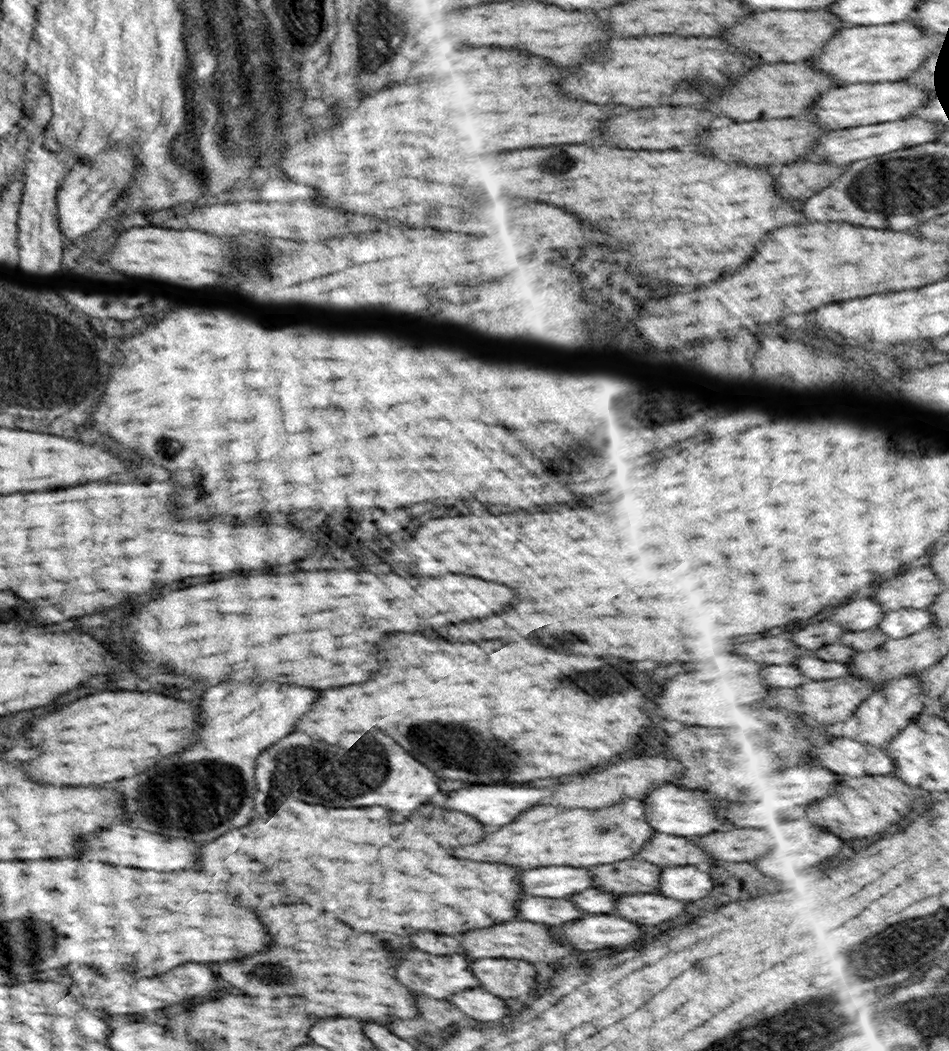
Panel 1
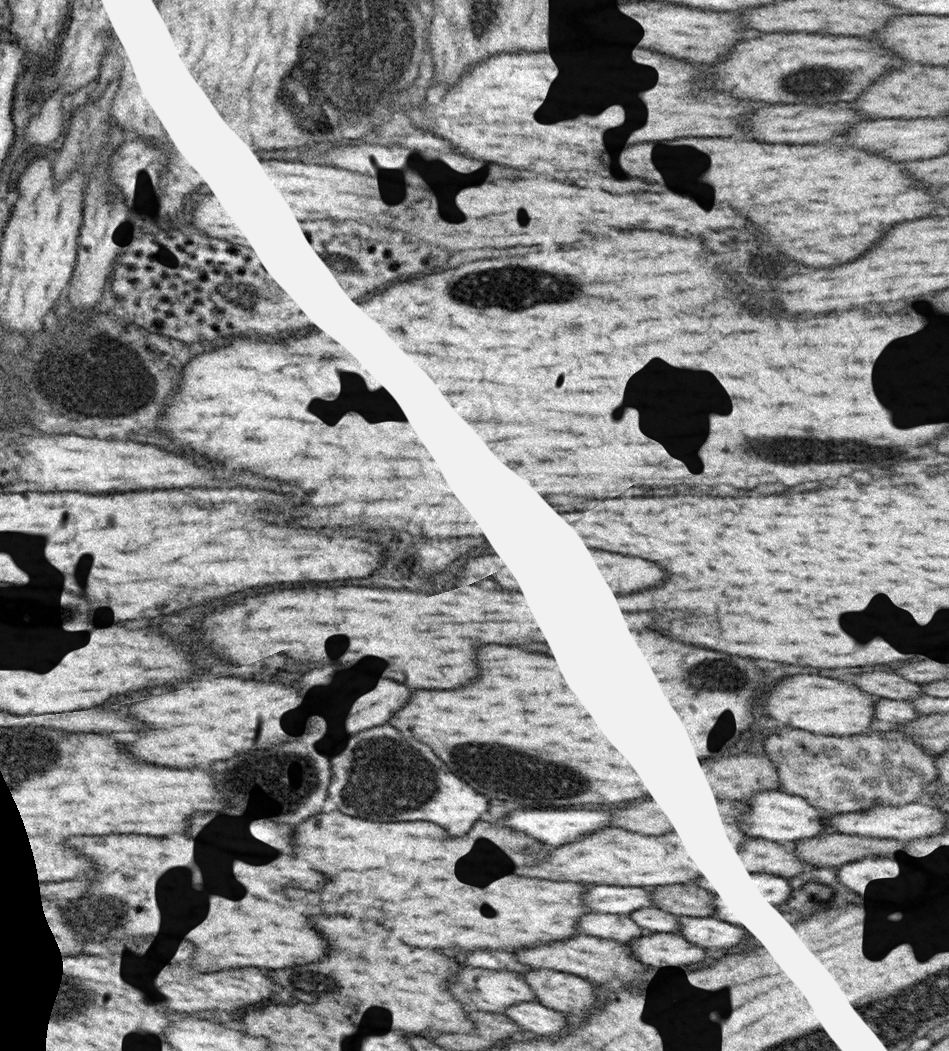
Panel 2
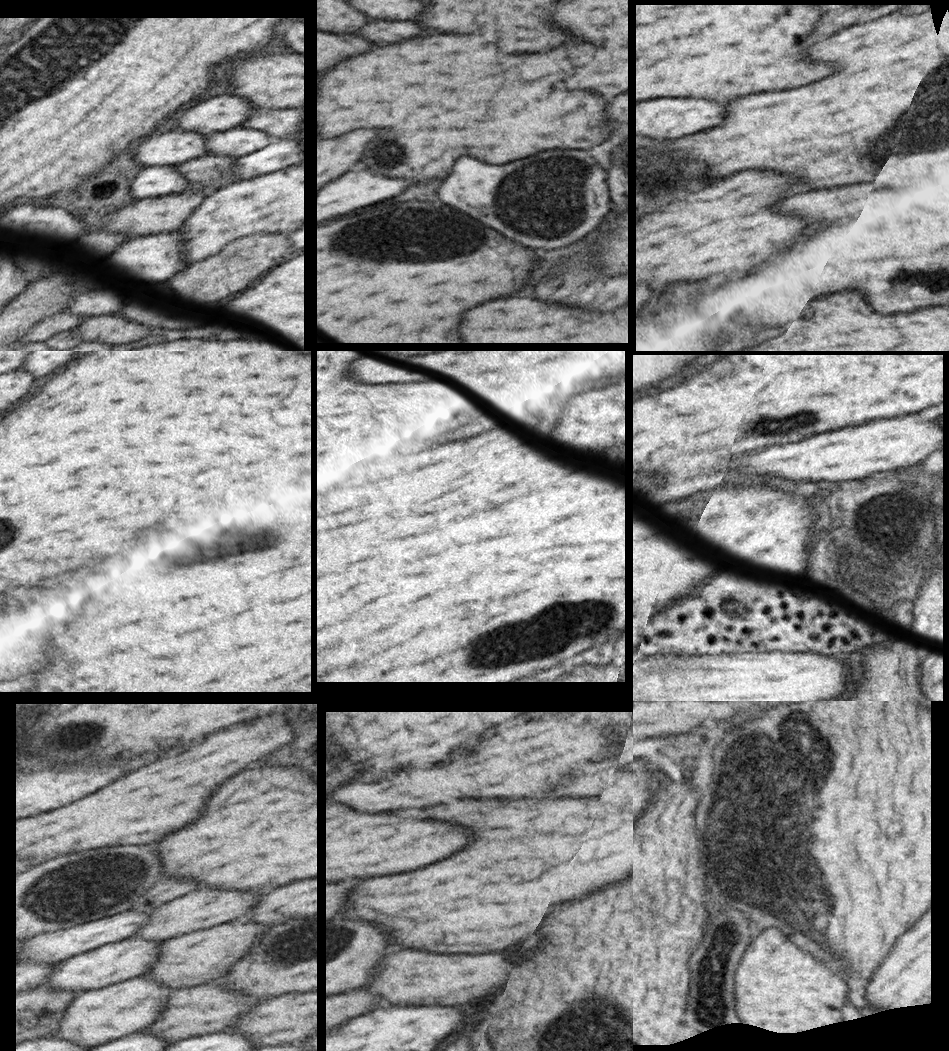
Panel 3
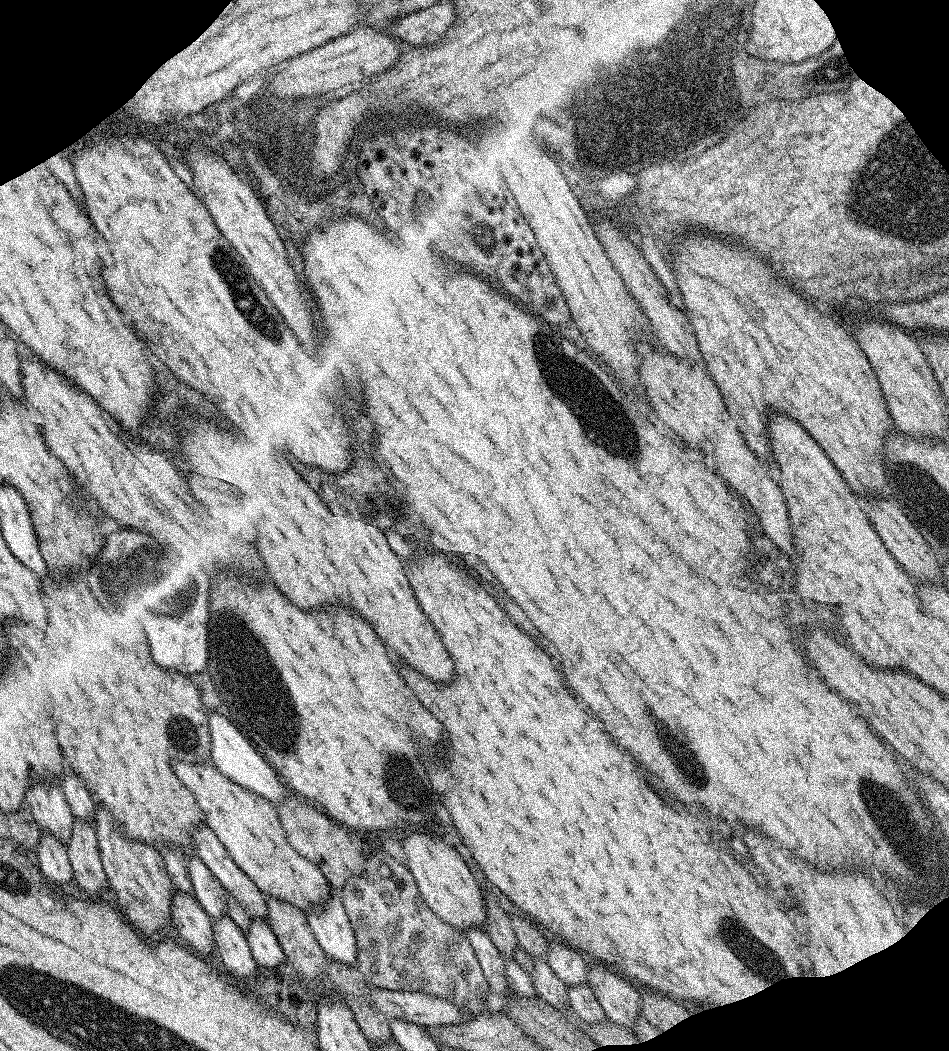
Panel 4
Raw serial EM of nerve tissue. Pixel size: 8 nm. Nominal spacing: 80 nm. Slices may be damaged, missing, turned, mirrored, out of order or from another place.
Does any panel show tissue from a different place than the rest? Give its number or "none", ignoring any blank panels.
none

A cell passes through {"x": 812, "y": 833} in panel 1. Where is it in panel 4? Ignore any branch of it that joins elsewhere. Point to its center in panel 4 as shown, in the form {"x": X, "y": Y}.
{"x": 341, "y": 1040}

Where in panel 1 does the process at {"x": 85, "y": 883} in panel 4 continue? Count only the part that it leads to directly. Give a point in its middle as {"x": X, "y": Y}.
{"x": 504, "y": 978}

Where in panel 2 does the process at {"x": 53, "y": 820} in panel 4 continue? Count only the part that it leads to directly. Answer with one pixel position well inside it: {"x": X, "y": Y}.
{"x": 494, "y": 990}

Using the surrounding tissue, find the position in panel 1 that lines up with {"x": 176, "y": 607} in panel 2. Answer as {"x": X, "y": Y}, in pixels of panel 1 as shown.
{"x": 134, "y": 602}

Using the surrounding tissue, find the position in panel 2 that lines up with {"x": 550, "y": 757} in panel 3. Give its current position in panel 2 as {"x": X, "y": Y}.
{"x": 550, "y": 209}

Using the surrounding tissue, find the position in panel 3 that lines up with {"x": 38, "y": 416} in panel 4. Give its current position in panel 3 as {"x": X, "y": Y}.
{"x": 723, "y": 220}

